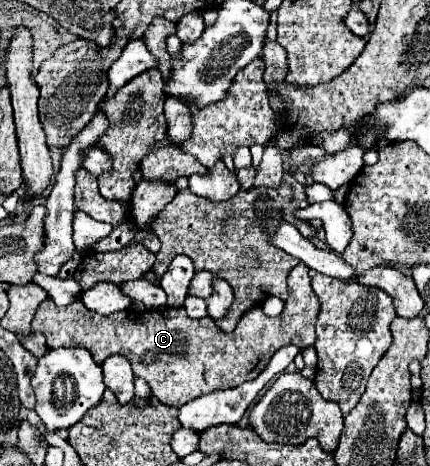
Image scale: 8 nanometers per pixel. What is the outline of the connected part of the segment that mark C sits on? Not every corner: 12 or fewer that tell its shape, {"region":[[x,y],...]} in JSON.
{"region":[[310,268],[280,316],[234,332],[182,306],[100,316],[46,298],[48,348],[124,356],[168,406],[254,380],[316,342]]}

